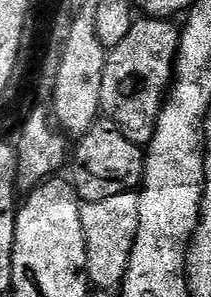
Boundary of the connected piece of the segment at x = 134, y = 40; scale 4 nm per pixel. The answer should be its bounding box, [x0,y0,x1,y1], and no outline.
[101,18,181,146]

